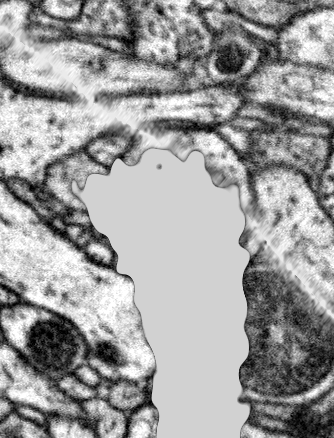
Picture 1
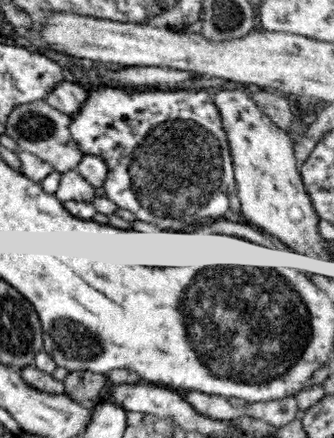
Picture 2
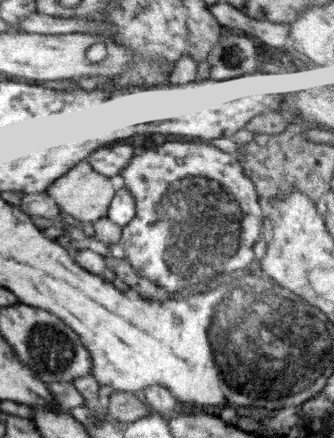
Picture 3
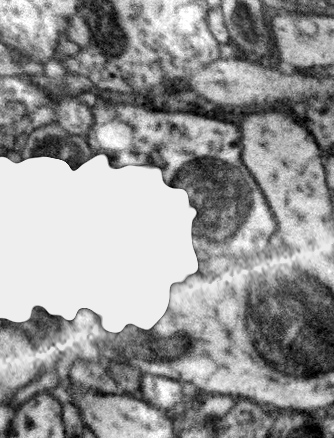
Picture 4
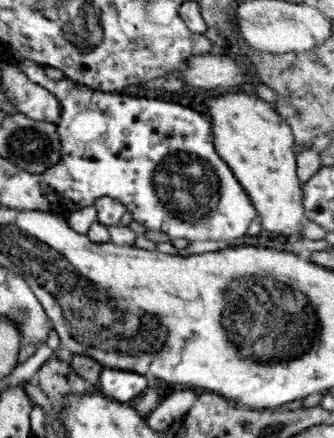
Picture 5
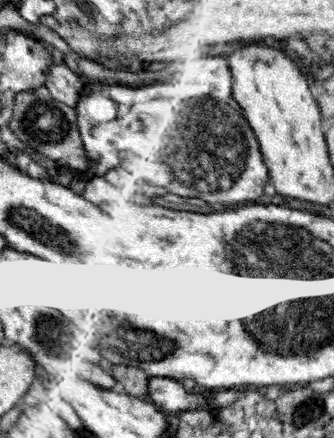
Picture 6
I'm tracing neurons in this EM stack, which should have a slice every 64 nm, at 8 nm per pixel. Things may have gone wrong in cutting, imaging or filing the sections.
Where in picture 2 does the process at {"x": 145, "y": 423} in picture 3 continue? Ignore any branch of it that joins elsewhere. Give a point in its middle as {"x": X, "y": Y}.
{"x": 106, "y": 429}

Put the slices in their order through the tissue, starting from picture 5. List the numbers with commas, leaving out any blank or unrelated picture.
5, 4, 6, 2, 1, 3

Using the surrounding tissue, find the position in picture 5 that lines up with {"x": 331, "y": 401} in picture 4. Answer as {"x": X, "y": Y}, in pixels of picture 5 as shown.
{"x": 297, "y": 394}

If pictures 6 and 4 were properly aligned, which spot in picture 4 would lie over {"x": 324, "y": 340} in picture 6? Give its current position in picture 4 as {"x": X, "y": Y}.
{"x": 325, "y": 370}

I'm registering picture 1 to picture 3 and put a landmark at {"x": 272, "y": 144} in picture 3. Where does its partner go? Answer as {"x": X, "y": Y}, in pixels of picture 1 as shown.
{"x": 266, "y": 132}

